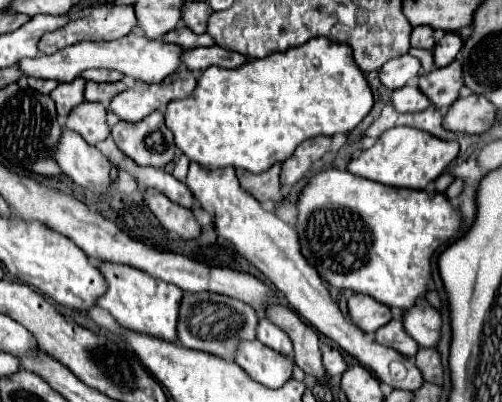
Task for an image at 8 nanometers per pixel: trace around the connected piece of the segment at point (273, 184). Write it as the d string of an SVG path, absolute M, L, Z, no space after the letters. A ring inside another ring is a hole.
M275 163L275 167L269 167L259 175L237 169L237 179L241 181L241 187L247 193L251 193L259 203L277 203L283 199L283 189L279 185L279 171L281 163Z

